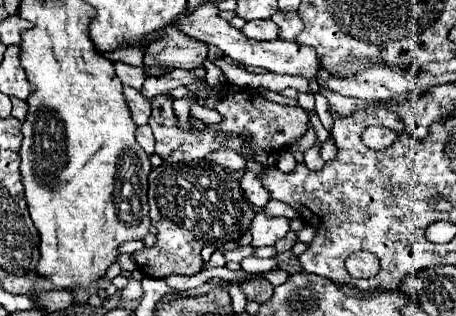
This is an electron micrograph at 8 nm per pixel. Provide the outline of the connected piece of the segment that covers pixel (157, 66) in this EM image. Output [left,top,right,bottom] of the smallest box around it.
[143,25,207,76]

